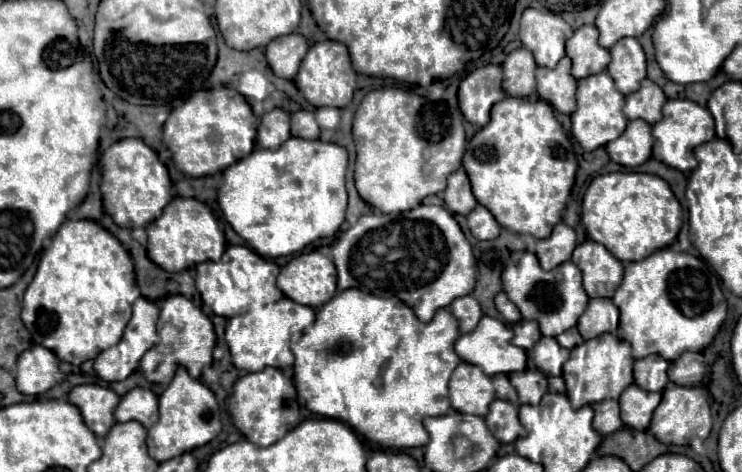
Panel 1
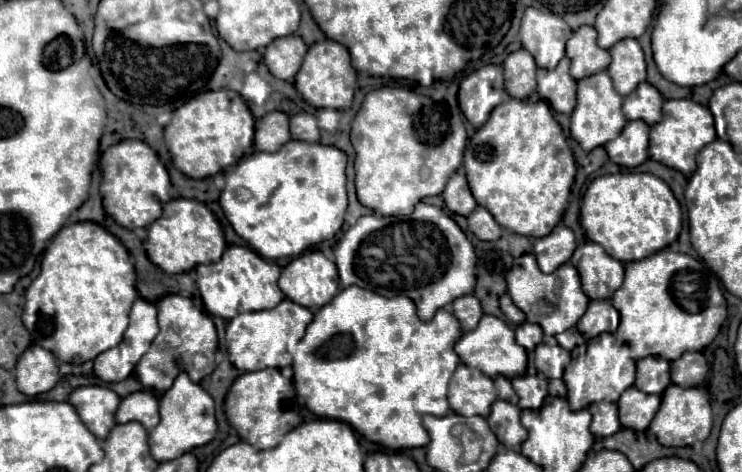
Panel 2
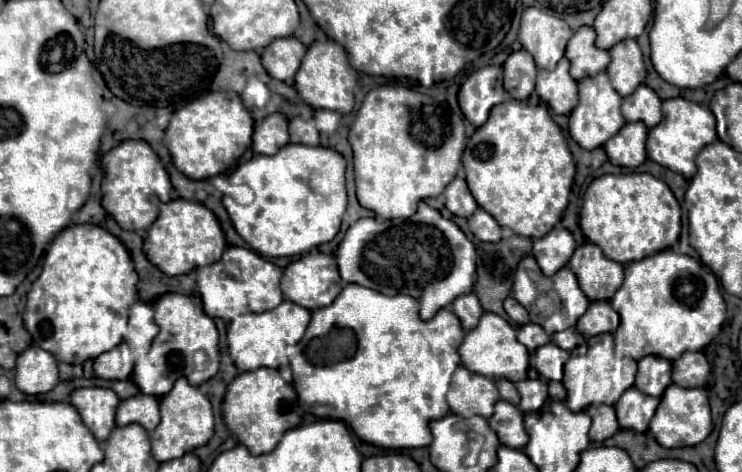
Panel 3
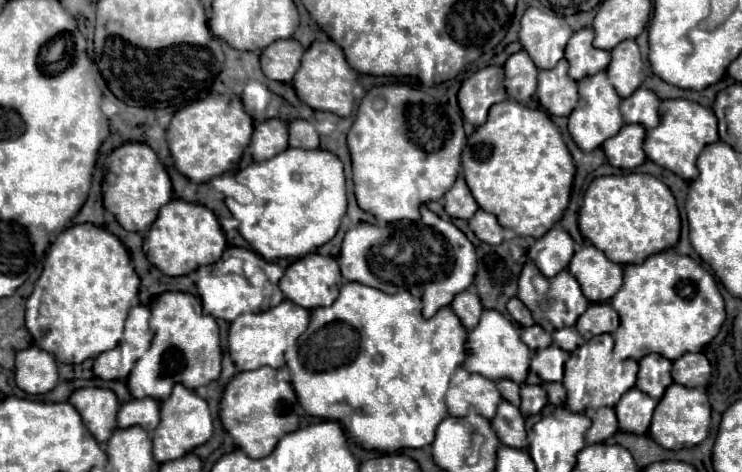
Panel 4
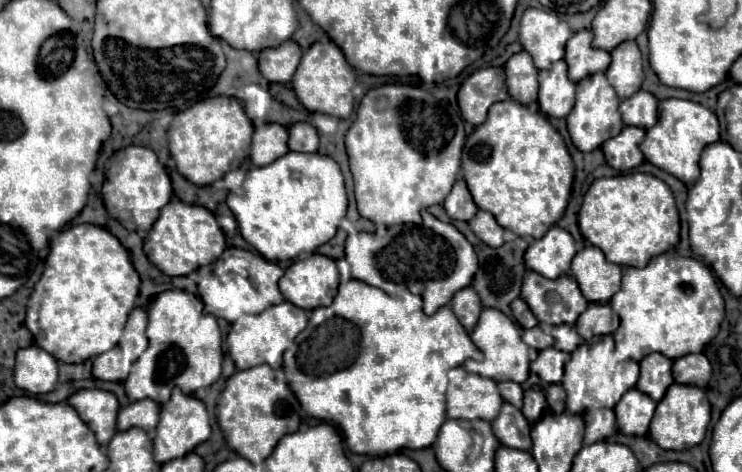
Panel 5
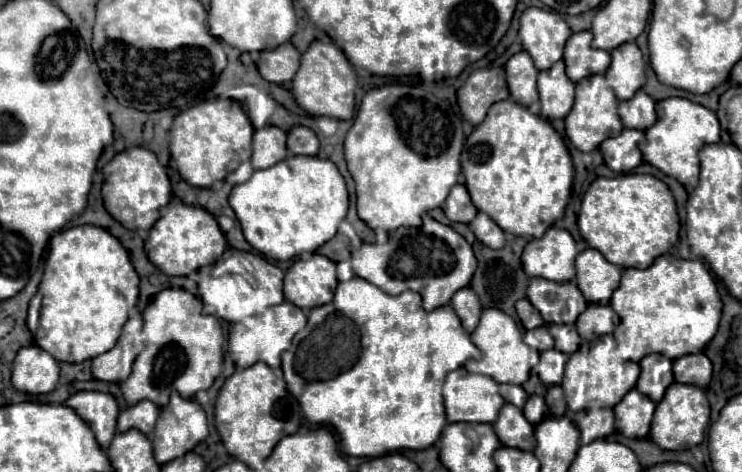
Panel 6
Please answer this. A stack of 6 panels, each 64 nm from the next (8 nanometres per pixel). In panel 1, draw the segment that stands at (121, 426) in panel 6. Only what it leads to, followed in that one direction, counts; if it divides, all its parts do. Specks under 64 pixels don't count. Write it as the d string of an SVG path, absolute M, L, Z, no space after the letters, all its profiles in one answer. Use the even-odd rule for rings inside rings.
M140 386L132 388L122 396L114 416L118 422L136 420L144 428L150 428L156 424L156 418L158 418L158 398L148 388L140 388Z

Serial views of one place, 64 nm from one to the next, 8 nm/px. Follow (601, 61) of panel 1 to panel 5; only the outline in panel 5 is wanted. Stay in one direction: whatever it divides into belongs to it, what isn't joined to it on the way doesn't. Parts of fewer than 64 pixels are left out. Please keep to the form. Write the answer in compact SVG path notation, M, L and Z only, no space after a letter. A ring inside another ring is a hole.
M580 30L576 32L570 40L568 40L568 46L566 46L566 62L568 62L568 78L572 78L574 82L578 82L580 78L586 78L588 74L596 74L596 72L606 72L606 68L610 66L610 54L606 50L598 50L598 48L592 48L590 42L592 42L594 34L590 30Z

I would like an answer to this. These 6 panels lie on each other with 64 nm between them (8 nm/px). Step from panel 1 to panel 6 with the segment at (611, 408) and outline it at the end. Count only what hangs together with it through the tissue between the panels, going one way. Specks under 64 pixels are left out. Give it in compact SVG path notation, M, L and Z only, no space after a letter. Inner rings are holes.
M610 408L576 412L574 422L580 428L582 442L594 442L596 438L606 438L614 432L614 412Z

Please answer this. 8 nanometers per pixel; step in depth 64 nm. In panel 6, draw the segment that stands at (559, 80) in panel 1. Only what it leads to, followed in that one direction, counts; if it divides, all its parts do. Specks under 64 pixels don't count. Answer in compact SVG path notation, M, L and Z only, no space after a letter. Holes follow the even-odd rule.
M556 62L550 70L538 74L538 92L540 92L540 116L546 120L566 118L574 102L574 82L566 76L564 62Z

